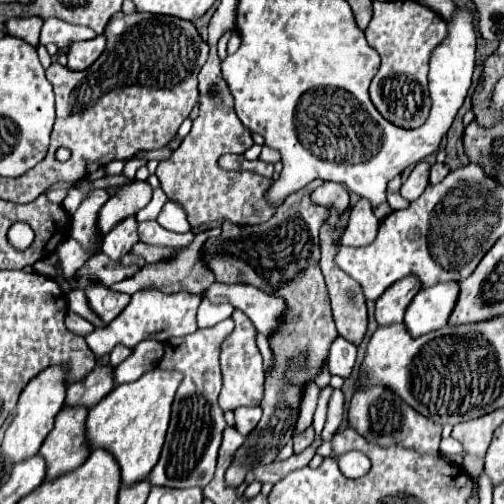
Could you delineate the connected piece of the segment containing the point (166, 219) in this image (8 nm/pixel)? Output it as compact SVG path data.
M170 200L166 202L162 214L158 216L158 224L160 224L162 228L170 230L170 232L180 232L180 234L190 230L190 224L188 224L188 220L186 220L186 214L184 214L182 206L176 204L176 202L170 202Z

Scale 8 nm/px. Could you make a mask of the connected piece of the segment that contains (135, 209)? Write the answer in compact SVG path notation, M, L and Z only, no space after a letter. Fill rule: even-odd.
M136 180L132 184L122 186L118 194L114 194L102 208L100 208L100 234L108 234L112 226L122 222L124 218L136 216L148 202L152 200L152 188L147 181Z

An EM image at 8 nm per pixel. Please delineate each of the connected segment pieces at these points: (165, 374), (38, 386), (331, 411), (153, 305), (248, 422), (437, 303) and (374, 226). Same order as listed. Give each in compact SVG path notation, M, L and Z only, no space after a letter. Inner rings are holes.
M156 366L148 374L140 376L136 382L118 384L100 404L90 408L86 422L88 446L104 448L114 454L120 464L124 484L146 480L152 466L156 466L170 420L170 406L180 382L180 372Z
M64 364L50 366L50 368L42 370L20 394L16 416L14 416L12 424L8 426L4 442L2 442L4 454L8 458L12 458L14 462L20 462L20 460L26 460L26 458L32 458L34 454L38 454L44 438L54 428L56 414L62 410L64 398L66 398L66 388L68 388L66 374L68 374L68 368Z
M334 390L332 398L330 398L330 406L328 406L328 420L322 432L324 440L332 440L336 430L340 430L344 422L344 394L340 390Z
M142 290L131 296L130 304L124 308L124 312L106 328L96 328L86 336L86 342L90 350L100 358L104 354L110 354L110 350L116 344L124 344L128 348L134 348L142 340L158 340L166 342L174 336L186 336L198 330L196 326L196 310L200 304L200 296L192 296L188 292L178 294L162 294L160 290Z
M252 406L252 408L238 408L236 412L236 430L242 434L242 436L248 436L256 424L260 422L260 416L262 416L262 410L258 406Z
M442 282L432 288L422 288L410 302L404 324L408 332L418 338L448 324L448 318L456 306L460 286L458 282Z
M360 198L358 204L350 210L350 222L340 240L342 246L368 246L378 234L380 222L372 214L372 204L366 198Z

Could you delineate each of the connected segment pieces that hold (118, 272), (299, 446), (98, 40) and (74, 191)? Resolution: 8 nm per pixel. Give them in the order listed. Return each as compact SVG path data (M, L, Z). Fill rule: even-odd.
M100 254L100 256L92 256L86 266L82 266L74 278L80 282L80 288L88 286L88 282L92 278L96 278L96 282L104 282L104 286L112 286L114 282L120 282L120 280L126 280L130 276L134 276L142 266L138 264L130 264L130 266L124 266L120 262L112 262L112 258L108 258L106 254Z
M310 426L310 428L306 428L304 432L300 432L300 434L294 436L294 452L296 452L296 454L302 452L302 450L308 448L312 442L314 442L314 430L312 430L312 426Z
M96 36L92 40L72 44L70 50L68 50L68 68L74 70L74 72L86 70L104 52L104 46L106 46L104 36Z
M76 187L70 188L63 202L65 210L70 215L74 214L79 208L82 201L85 199L87 193L88 190L85 188L80 189L77 189Z

